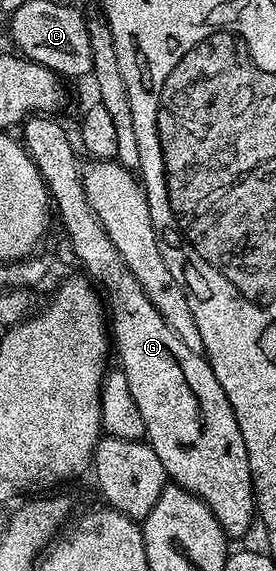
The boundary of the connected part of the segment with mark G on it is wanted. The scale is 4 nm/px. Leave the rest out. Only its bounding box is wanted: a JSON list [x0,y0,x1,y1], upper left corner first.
[19,115,255,540]

